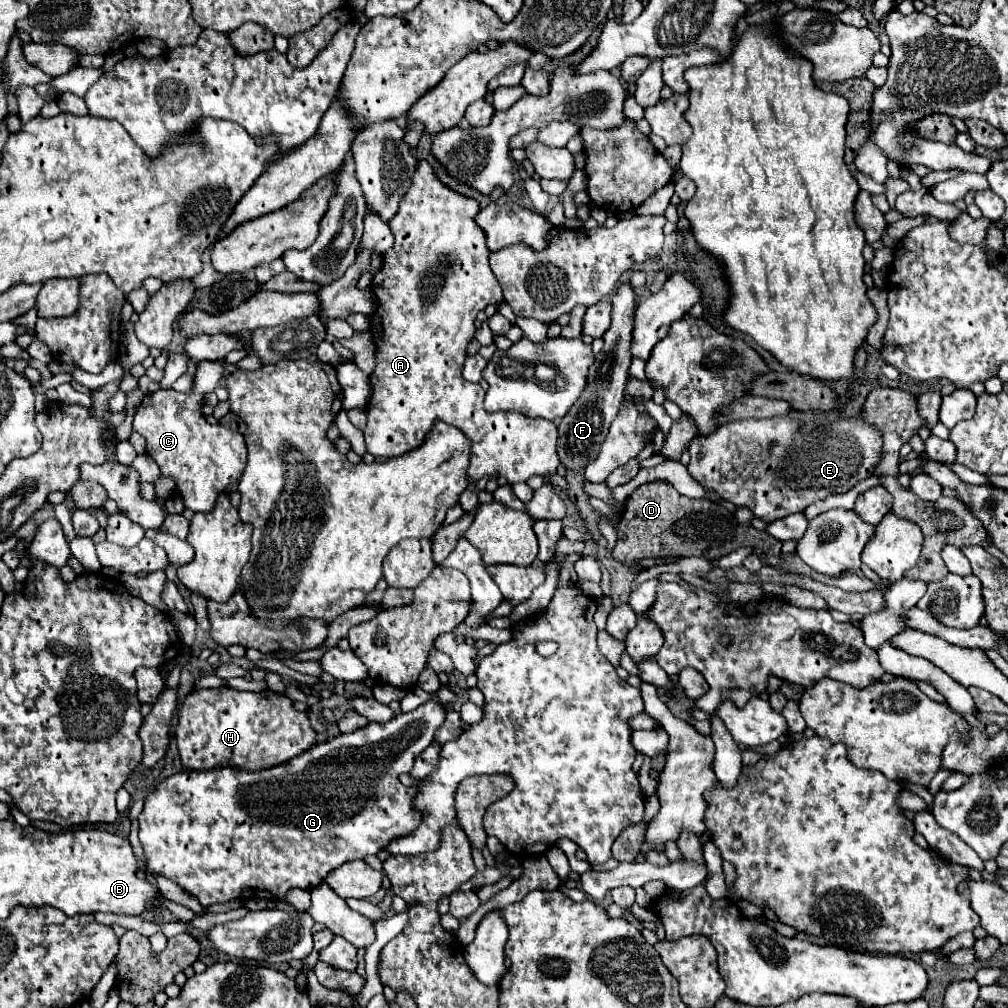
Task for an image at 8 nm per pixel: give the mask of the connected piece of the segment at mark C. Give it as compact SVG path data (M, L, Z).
M200 362L200 366L196 368L194 390L190 394L180 394L176 390L158 390L154 394L144 396L144 400L138 406L136 416L134 416L134 430L146 440L146 454L154 458L162 476L170 476L176 482L176 494L182 498L184 508L190 508L194 512L212 510L218 494L222 490L226 490L228 484L232 484L240 478L240 472L244 470L244 464L246 464L244 436L226 426L210 426L200 412L202 396L206 392L212 392L218 386L222 374L224 374L224 370L222 370L220 362Z

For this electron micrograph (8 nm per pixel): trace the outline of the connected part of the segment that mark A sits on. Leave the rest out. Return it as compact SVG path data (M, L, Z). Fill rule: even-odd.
M418 160L416 164L416 170L414 170L414 176L412 176L412 184L406 192L406 196L400 200L400 208L396 212L396 216L388 222L392 234L394 234L394 246L384 252L384 262L380 266L380 270L374 274L372 278L372 284L370 288L374 288L374 296L378 300L378 308L376 312L370 316L370 332L372 332L372 338L376 342L376 368L370 376L370 382L372 382L372 398L368 402L368 424L364 428L364 438L366 438L366 448L372 456L384 456L384 458L392 458L392 456L400 456L404 452L410 452L414 448L418 448L418 444L424 442L424 436L426 432L432 428L434 420L442 420L442 422L448 422L450 426L456 426L460 428L468 438L472 438L472 462L470 462L470 482L472 480L478 480L480 476L486 476L486 474L500 474L504 476L510 484L512 482L526 482L530 476L534 474L540 474L540 476L550 476L556 472L556 468L562 464L560 462L560 456L558 456L558 430L556 430L556 424L554 422L548 422L544 418L530 418L530 416L524 416L520 412L486 412L484 410L484 390L480 384L472 384L468 380L462 378L462 364L466 360L466 346L468 342L472 340L474 336L474 320L476 320L476 314L480 310L484 310L488 304L502 304L504 298L502 298L502 288L498 284L498 280L494 278L490 266L488 266L488 256L490 256L490 250L488 250L488 244L486 244L486 234L484 230L476 224L474 216L480 212L480 204L476 198L468 198L468 196L462 196L458 194L456 190L448 188L446 184L442 184L436 176L436 172L432 170L432 166L428 164L428 160Z

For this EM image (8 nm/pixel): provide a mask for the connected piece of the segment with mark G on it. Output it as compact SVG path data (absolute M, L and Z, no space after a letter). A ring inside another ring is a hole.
M428 700L426 704L418 706L416 710L408 712L408 714L398 714L390 722L384 722L384 724L370 722L366 728L360 728L352 734L334 736L326 742L320 742L320 744L312 746L304 754L300 754L300 756L296 756L296 758L292 758L292 760L288 760L280 766L268 768L268 770L246 772L246 770L238 770L238 768L212 768L212 770L200 770L200 772L196 772L196 770L180 772L180 774L174 774L174 776L162 780L146 796L144 810L138 816L138 820L140 820L140 842L142 842L142 848L144 848L146 870L150 874L164 874L166 878L174 880L176 884L186 888L192 896L196 896L202 906L210 906L210 904L216 904L216 902L228 902L228 900L234 900L234 898L284 898L284 894L290 888L316 888L316 886L320 886L326 880L326 876L334 868L338 868L340 864L364 858L368 854L378 854L392 840L408 836L410 832L414 832L424 822L424 814L414 808L418 788L404 786L400 782L400 774L410 774L410 770L414 766L414 758L424 748L430 746L438 726L444 722L444 716L446 716L446 712L442 710L442 706L434 700Z

